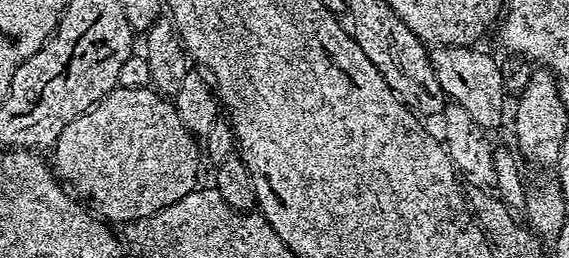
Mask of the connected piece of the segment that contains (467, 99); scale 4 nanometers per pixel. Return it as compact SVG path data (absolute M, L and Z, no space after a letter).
M434 45L430 49L431 62L443 94L461 105L484 130L495 128L503 120L505 82L494 58L472 45Z

